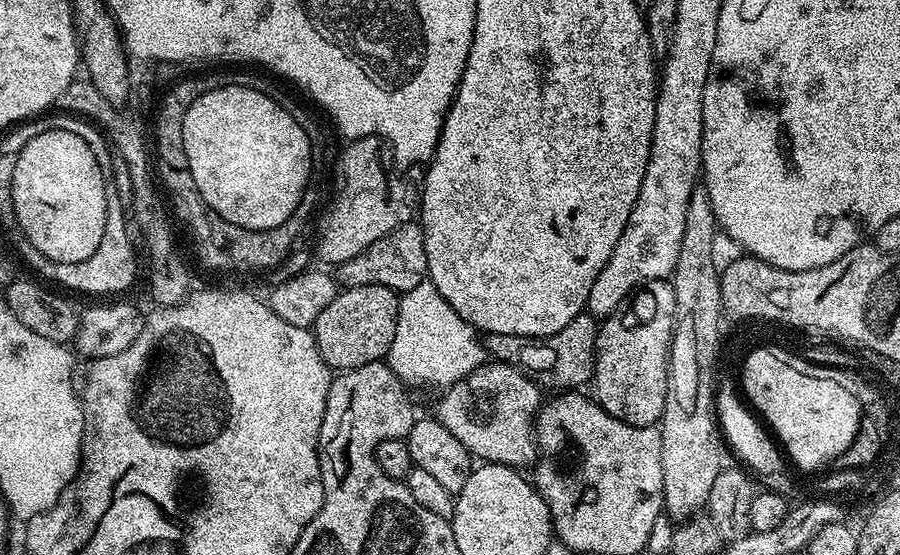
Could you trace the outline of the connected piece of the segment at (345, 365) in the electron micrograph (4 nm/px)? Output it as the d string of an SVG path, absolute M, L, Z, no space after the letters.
M354 286L337 291L334 302L318 314L314 325L316 345L333 370L347 370L384 360L397 326L399 293L386 286Z

